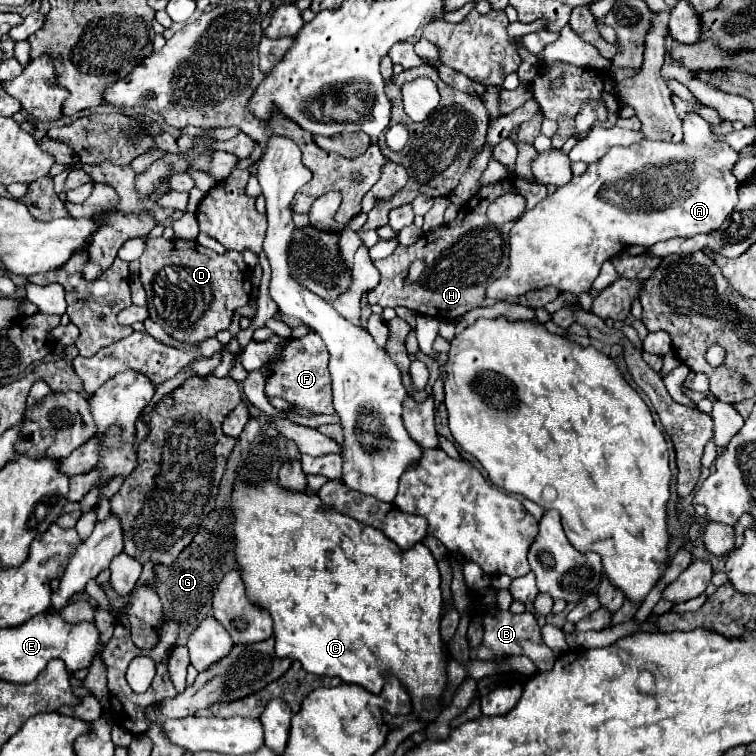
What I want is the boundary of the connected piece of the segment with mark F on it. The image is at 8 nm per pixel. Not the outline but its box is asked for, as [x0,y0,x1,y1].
[265,332,335,414]

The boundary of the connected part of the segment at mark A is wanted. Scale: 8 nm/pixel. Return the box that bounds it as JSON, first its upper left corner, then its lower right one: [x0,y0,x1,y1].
[487,114,739,300]

